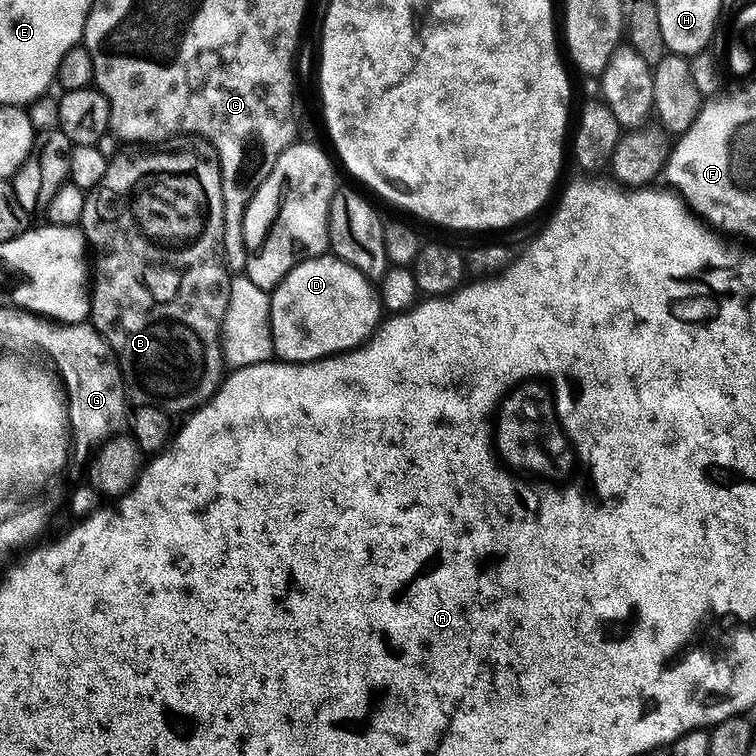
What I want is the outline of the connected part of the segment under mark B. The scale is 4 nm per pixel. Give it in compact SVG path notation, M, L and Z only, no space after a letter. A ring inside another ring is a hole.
M188 142L185 148L176 148L173 152L159 152L161 149L156 146L149 147L147 150L124 150L128 152L120 152L115 157L114 155L109 159L106 166L106 174L102 174L102 182L98 182L95 190L89 191L86 195L86 206L82 206L82 218L78 225L84 238L87 247L96 255L96 264L94 260L94 267L90 272L90 299L92 301L92 310L90 313L90 323L93 328L98 330L98 334L110 346L113 357L117 366L120 367L120 377L124 380L124 394L125 397L135 407L154 406L161 408L163 412L169 414L177 414L176 412L184 412L183 414L191 414L206 403L207 400L212 399L212 395L220 389L220 382L226 375L226 361L224 358L224 342L222 333L224 330L224 319L226 318L226 310L228 309L228 286L230 283L230 273L227 266L224 264L224 215L222 214L222 178L220 177L220 160L216 157L216 151L213 150L211 144L203 142Z

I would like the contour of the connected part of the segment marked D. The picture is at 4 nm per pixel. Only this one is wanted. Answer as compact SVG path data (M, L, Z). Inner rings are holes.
M331 254L302 261L270 292L272 350L289 364L305 364L351 352L371 338L381 319L377 285Z

